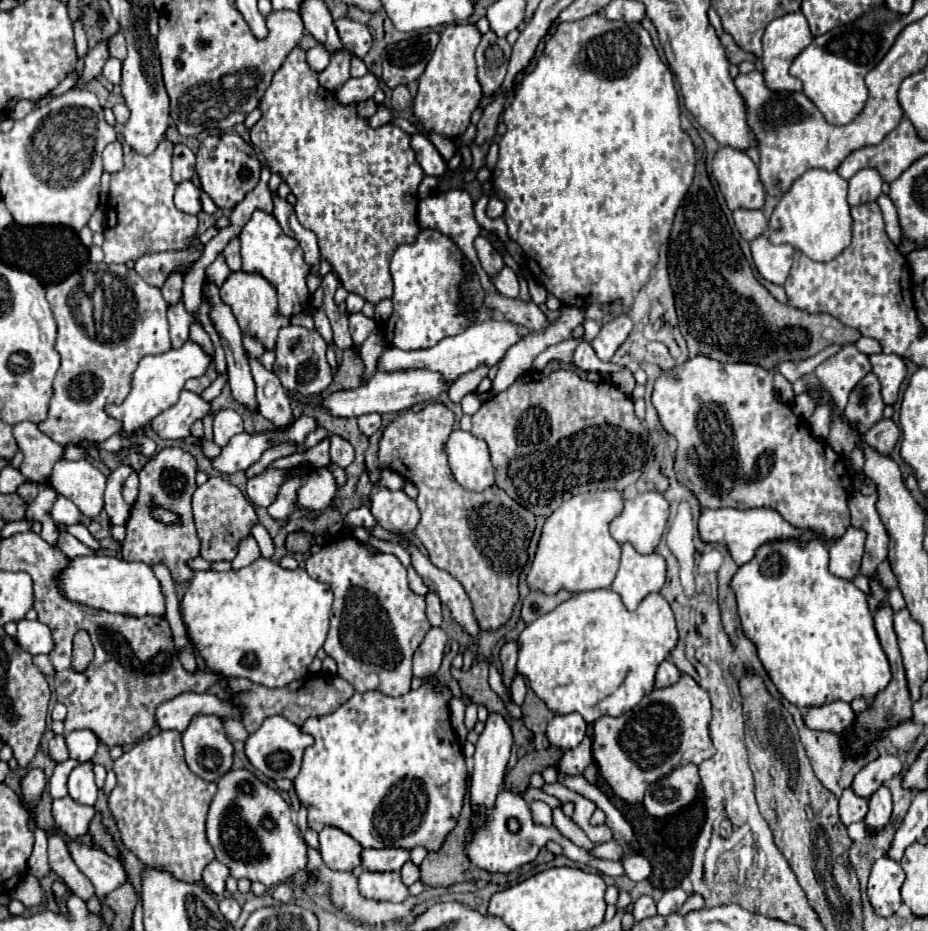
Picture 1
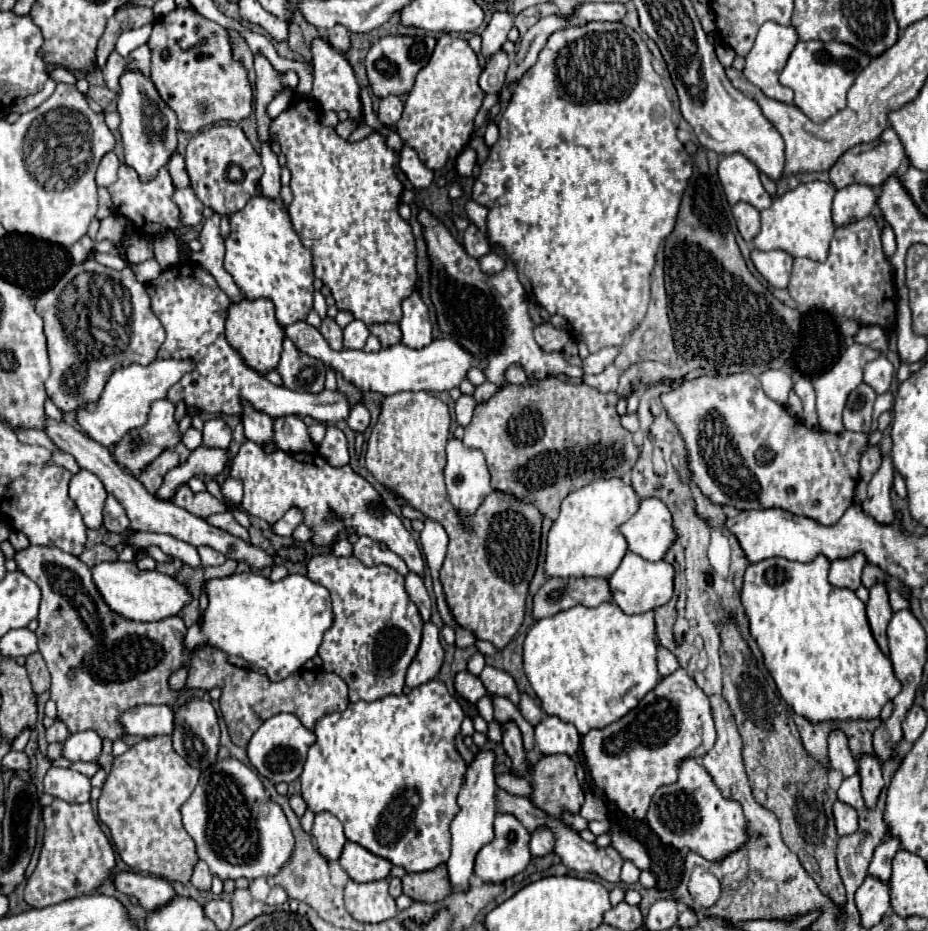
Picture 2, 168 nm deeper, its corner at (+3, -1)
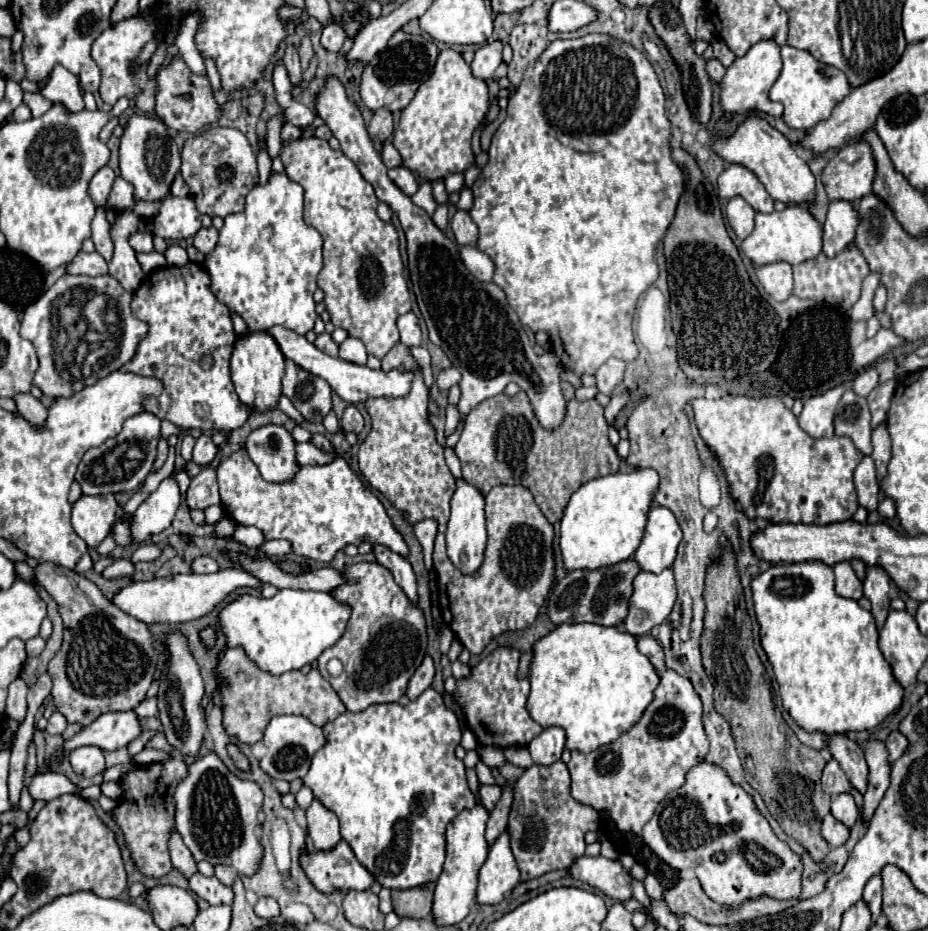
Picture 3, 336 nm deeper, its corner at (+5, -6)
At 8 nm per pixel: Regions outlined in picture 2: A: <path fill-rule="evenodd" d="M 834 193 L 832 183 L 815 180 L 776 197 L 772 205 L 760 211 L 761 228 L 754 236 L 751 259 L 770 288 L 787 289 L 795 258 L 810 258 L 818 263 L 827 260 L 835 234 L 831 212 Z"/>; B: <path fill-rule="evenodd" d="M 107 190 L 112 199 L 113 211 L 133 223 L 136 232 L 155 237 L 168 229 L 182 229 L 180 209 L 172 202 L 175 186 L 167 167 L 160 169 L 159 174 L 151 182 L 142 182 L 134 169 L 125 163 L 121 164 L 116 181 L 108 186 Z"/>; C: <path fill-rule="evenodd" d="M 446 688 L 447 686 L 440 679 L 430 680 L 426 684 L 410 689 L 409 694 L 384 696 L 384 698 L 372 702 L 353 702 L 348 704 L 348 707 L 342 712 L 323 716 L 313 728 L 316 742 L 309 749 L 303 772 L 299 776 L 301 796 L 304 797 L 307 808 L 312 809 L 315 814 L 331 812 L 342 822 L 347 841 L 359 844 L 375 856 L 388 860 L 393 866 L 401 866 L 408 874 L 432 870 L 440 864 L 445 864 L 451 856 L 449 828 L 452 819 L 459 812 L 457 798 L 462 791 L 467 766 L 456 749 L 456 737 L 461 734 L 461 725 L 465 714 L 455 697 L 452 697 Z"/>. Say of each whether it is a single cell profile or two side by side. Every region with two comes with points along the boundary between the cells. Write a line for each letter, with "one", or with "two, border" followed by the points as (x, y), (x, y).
A: two, border (753, 248), (762, 250), (783, 249), (794, 259)
B: one
C: one

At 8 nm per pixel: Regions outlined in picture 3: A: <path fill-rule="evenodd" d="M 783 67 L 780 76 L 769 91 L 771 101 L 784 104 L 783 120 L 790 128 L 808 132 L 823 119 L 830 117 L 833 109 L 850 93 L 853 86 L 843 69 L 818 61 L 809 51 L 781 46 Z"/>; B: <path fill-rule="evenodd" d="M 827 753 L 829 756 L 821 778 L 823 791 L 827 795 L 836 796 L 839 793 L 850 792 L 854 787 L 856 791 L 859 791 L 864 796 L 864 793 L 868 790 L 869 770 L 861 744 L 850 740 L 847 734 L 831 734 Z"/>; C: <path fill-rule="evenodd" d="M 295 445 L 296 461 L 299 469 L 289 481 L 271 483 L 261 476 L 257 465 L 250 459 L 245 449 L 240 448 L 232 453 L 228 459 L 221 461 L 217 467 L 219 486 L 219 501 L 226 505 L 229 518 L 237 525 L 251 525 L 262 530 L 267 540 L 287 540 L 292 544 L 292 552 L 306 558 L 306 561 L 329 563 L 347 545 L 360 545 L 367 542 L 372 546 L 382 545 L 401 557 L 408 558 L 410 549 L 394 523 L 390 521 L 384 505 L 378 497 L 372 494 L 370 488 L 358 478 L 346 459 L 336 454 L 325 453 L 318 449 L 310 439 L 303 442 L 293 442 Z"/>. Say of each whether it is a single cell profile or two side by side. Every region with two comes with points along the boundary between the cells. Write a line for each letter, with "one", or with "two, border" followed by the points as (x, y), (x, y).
A: one
B: two, border (828, 756), (832, 757), (839, 764), (852, 787)
C: two, border (336, 456), (327, 463), (299, 466)

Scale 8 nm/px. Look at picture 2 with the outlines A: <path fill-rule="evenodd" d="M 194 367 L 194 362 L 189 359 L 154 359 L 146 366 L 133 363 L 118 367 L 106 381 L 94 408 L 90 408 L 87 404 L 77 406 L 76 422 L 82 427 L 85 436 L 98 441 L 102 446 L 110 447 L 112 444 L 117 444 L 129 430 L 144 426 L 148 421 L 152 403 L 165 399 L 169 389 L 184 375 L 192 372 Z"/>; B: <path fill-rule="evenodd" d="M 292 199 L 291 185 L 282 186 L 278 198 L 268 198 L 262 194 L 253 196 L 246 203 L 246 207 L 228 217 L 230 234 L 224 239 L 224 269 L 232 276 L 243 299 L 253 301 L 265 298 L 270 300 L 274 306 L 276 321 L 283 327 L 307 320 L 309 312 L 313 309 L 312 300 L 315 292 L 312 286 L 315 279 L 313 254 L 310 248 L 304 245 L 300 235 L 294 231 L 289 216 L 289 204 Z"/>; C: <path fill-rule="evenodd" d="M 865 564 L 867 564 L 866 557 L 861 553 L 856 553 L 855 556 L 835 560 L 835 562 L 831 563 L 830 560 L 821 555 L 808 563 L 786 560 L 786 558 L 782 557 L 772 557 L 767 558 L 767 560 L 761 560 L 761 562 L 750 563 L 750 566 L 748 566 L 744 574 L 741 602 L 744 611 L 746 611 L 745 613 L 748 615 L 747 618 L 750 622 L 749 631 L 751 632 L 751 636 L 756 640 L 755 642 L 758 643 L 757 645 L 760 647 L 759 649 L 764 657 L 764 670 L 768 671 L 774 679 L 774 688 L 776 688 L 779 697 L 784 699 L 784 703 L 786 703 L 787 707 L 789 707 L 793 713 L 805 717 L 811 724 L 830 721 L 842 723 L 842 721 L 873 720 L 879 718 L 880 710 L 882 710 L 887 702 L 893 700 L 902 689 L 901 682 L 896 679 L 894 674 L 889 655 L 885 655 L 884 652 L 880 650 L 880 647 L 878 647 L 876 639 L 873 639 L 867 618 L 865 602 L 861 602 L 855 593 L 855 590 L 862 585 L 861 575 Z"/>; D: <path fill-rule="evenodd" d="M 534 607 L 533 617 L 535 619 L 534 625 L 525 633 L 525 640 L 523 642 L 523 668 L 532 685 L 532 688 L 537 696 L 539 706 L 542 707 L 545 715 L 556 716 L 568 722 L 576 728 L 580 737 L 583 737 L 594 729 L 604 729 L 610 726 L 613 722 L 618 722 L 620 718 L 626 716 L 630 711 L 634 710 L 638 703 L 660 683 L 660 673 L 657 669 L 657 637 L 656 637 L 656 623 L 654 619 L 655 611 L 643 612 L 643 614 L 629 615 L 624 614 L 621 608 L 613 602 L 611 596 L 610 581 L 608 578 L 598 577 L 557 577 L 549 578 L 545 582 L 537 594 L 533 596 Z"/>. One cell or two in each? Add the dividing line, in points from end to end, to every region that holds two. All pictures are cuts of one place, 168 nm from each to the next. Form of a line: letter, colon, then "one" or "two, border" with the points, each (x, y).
A: one
B: one
C: two, border (831, 563), (827, 579), (835, 587), (847, 587), (854, 591)
D: two, border (612, 601), (599, 603), (595, 607), (580, 604), (573, 605), (536, 621)

